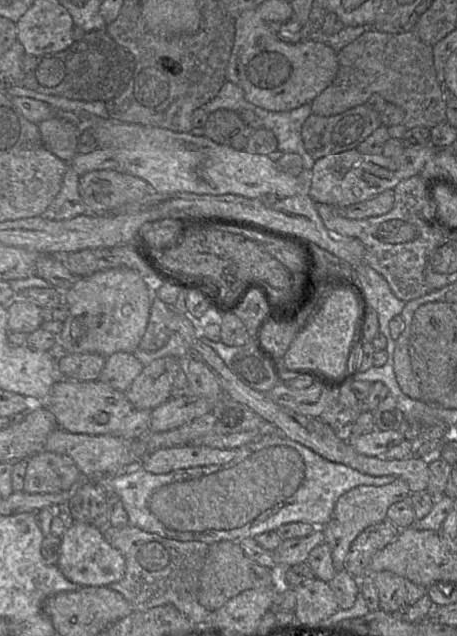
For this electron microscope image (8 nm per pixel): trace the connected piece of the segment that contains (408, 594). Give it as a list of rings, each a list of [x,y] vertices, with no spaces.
[[[390,571],[373,574],[379,596],[380,610],[394,614],[413,605],[426,594],[426,590]]]

